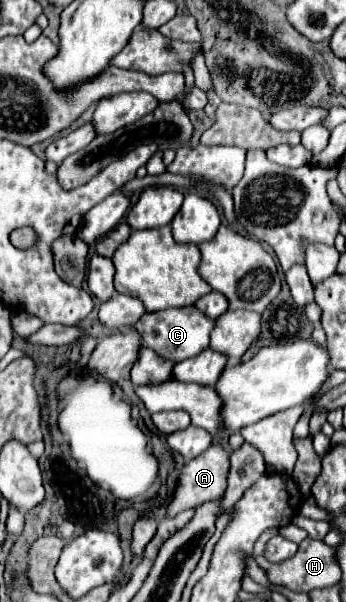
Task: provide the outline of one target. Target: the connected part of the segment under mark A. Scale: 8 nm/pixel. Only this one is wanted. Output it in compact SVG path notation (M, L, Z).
M217 444L207 448L201 456L189 460L183 466L183 470L181 470L181 474L177 478L177 486L175 486L171 502L167 506L167 518L173 518L183 510L189 510L189 508L195 508L195 506L203 504L203 502L219 498L227 488L227 472L229 472L229 454Z

